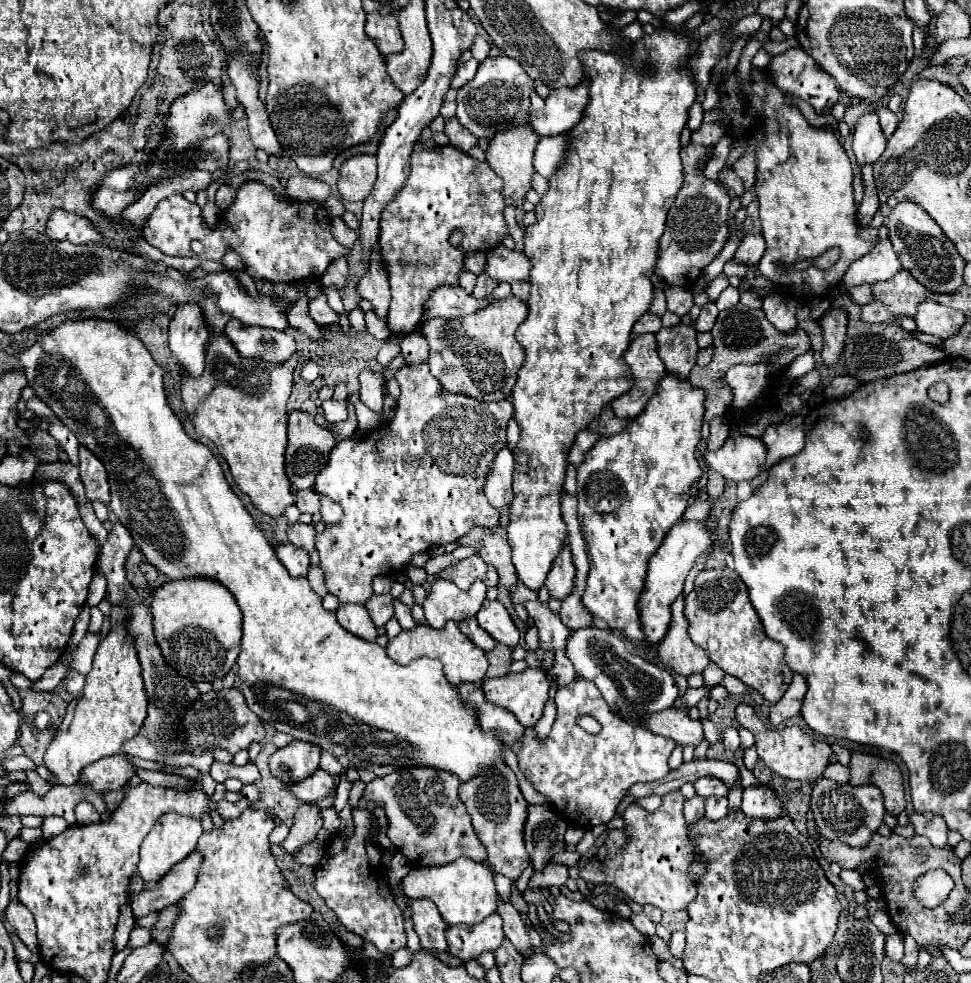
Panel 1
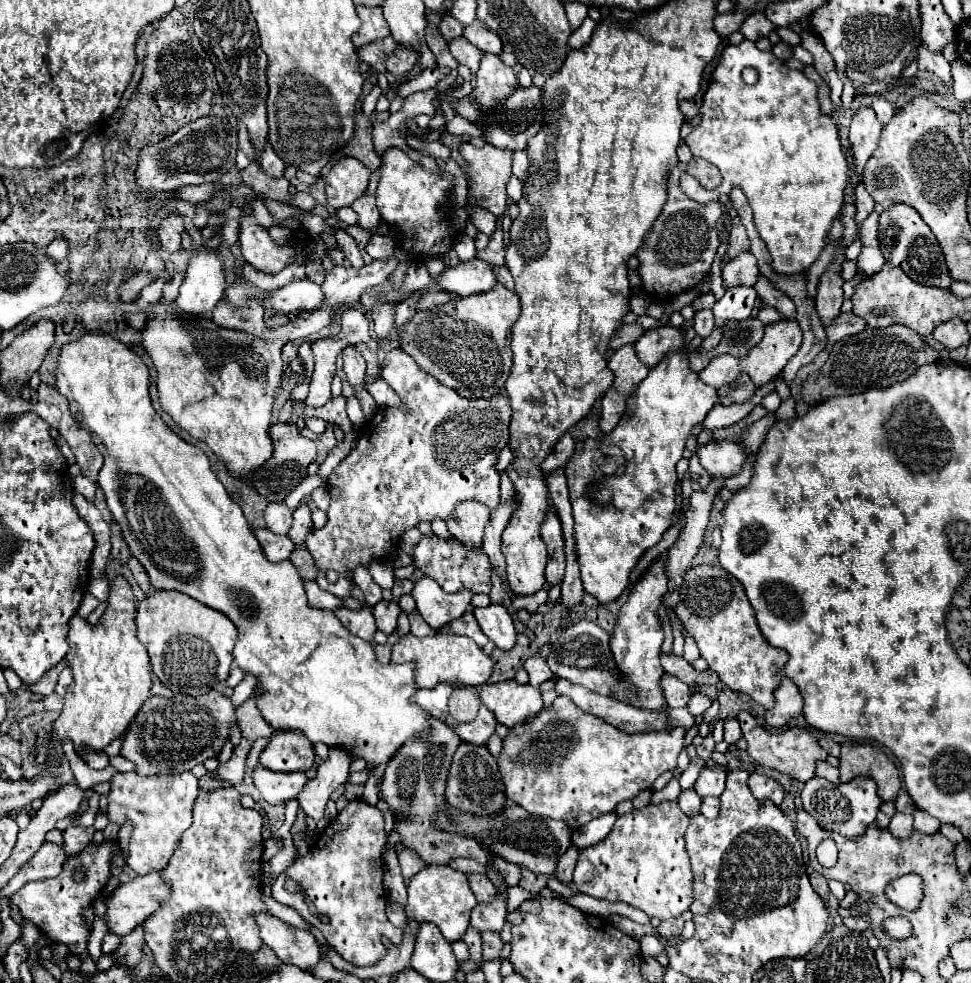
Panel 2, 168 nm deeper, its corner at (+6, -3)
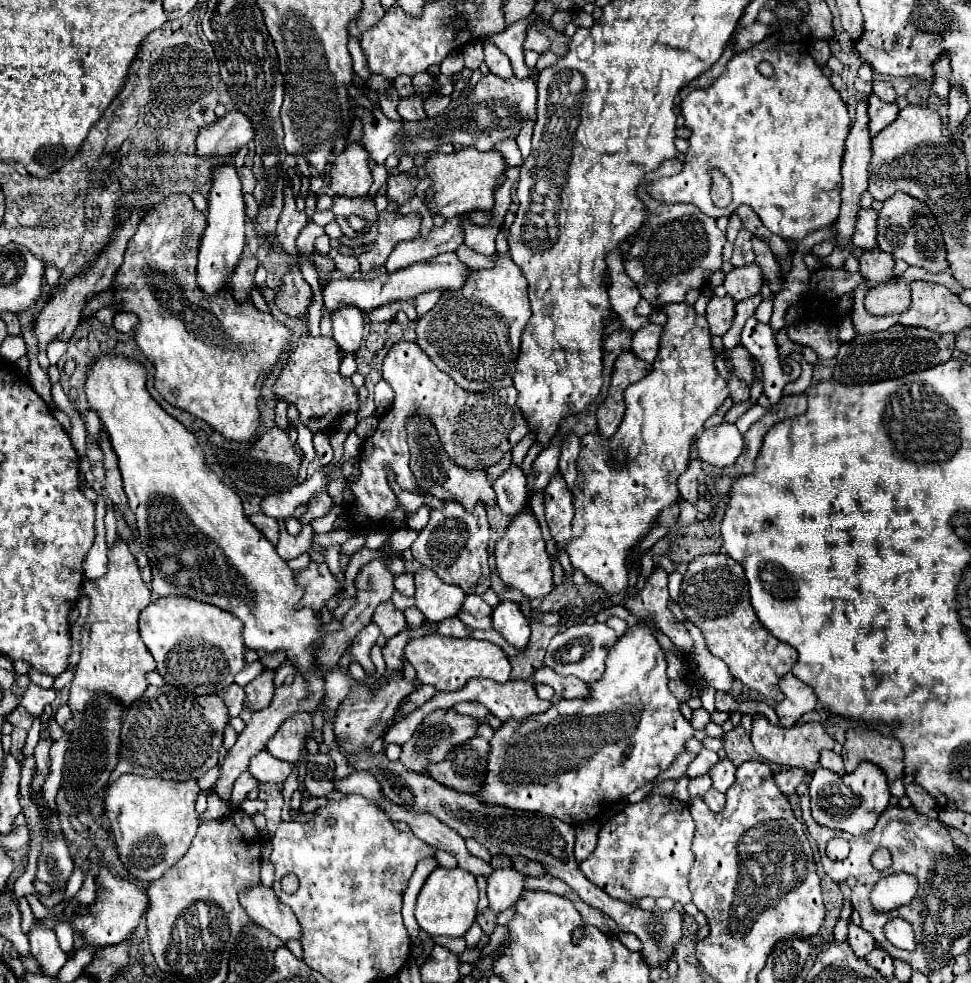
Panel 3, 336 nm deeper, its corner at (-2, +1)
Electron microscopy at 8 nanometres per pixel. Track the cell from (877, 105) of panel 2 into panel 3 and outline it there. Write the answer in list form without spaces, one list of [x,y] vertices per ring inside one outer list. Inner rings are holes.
[[[873,80],[873,94],[877,94],[883,102],[897,102],[895,88],[885,80]]]

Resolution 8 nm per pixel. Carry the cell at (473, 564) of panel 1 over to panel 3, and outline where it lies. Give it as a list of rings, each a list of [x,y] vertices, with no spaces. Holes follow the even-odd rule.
[[[445,502],[443,510],[431,510],[429,524],[419,532],[417,540],[411,546],[413,558],[435,570],[439,578],[447,584],[463,588],[467,594],[485,594],[491,586],[491,568],[489,568],[489,522],[485,506],[477,504],[473,512],[465,512],[457,502]]]

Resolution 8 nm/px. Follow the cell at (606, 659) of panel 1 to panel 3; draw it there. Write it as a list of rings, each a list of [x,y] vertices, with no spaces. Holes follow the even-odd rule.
[[[579,624],[557,634],[545,654],[545,666],[553,668],[561,676],[577,676],[583,682],[597,682],[605,672],[605,656],[617,642],[617,634],[607,624]]]

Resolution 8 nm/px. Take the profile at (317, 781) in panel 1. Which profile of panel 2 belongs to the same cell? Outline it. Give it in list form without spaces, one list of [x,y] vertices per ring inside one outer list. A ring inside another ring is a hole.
[[[257,764],[253,770],[253,784],[261,792],[265,802],[283,804],[289,798],[297,798],[299,790],[303,790],[303,786],[307,784],[307,778],[303,772],[279,774]]]

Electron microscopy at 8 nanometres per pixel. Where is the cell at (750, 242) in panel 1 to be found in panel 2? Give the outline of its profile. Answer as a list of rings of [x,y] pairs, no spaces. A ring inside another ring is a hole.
[[[743,252],[741,256],[733,258],[723,266],[723,284],[725,288],[731,286],[755,286],[759,278],[757,270],[757,260],[751,252]]]

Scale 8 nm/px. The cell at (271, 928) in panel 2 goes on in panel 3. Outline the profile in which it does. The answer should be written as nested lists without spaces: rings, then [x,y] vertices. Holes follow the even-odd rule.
[[[259,884],[251,890],[243,890],[239,894],[239,902],[255,924],[269,930],[283,942],[299,940],[299,920],[289,906],[279,902],[273,888],[265,888]]]

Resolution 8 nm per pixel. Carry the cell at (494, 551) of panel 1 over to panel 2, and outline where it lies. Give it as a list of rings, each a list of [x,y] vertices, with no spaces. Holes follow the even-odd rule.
[[[477,500],[459,502],[447,520],[449,532],[465,546],[481,548],[483,528],[489,522],[489,508]]]

